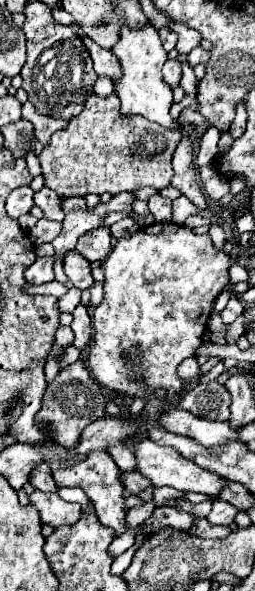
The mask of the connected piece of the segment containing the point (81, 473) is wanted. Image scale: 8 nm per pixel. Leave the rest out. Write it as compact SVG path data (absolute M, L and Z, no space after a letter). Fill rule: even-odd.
M93 453L91 457L87 457L81 463L75 463L73 467L63 467L61 461L57 457L53 457L49 461L49 465L53 469L53 477L55 477L59 487L81 487L85 491L85 495L95 505L99 521L103 525L111 527L115 531L115 537L119 537L121 533L127 531L125 517L127 517L129 509L125 507L125 497L123 497L125 485L119 481L119 469L117 469L115 461L111 459L111 455L107 455L107 453Z

